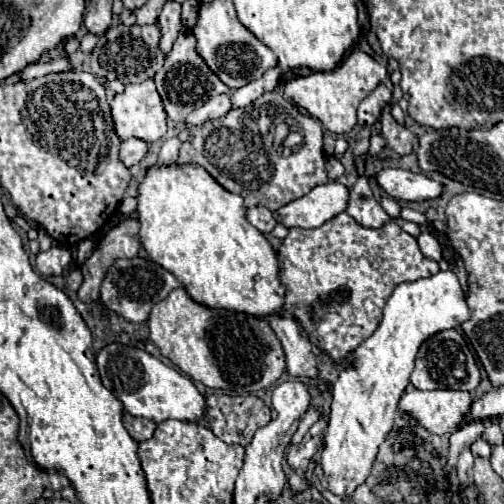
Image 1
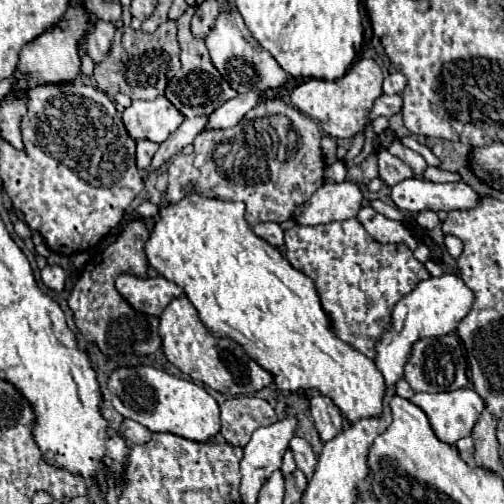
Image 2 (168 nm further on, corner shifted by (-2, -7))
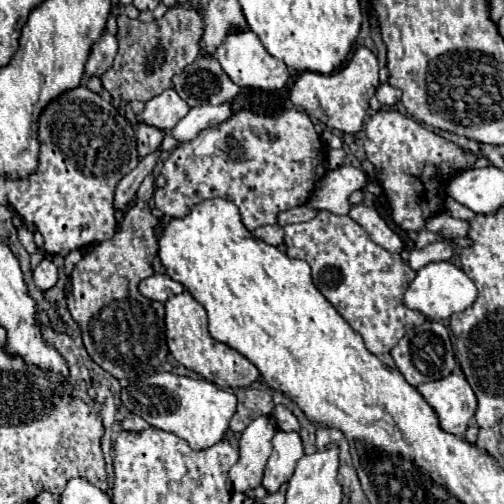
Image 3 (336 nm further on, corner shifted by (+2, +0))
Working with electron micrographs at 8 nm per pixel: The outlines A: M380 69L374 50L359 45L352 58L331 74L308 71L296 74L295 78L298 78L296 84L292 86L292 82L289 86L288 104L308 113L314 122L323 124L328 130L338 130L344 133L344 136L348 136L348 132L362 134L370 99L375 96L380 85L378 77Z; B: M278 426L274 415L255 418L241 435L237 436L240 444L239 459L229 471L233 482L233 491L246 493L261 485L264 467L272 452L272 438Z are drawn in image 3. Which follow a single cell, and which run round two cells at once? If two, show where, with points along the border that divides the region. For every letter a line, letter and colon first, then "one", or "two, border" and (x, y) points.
A: one
B: one

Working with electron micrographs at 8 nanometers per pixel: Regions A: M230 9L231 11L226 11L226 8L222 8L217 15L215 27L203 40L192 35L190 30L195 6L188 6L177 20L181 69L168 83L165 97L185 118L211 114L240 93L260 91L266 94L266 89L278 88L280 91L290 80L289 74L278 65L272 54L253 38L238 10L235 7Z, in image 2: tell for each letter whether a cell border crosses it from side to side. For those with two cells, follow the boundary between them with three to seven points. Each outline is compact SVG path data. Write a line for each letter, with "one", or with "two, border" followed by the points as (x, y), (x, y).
A: two, border (203, 39), (213, 66), (238, 94)

